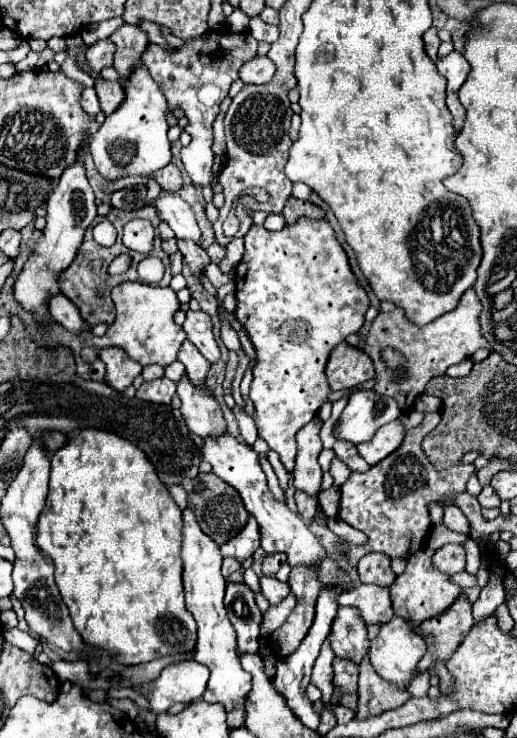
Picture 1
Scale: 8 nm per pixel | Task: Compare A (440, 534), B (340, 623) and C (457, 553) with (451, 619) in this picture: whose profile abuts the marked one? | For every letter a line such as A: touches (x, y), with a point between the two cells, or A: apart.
A: apart
B: apart
C: apart

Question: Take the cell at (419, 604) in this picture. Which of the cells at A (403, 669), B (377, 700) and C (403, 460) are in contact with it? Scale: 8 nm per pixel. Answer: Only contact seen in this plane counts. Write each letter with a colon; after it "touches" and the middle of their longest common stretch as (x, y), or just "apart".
A: touches (405, 621)
B: apart
C: touches (416, 553)

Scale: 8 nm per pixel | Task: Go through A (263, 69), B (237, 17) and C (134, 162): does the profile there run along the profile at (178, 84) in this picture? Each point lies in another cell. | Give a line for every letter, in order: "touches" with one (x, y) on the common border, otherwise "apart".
A: touches (243, 64)
B: touches (235, 32)
C: touches (156, 82)

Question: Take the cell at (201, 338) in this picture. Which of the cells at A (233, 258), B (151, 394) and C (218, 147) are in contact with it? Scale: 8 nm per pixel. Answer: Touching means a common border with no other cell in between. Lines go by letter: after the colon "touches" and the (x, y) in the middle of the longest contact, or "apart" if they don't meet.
A: apart
B: apart
C: apart

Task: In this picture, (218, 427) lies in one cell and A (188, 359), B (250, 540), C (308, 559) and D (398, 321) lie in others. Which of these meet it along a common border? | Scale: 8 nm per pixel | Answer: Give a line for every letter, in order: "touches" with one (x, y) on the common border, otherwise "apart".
A: touches (194, 384)
B: apart
C: touches (217, 438)
D: apart

